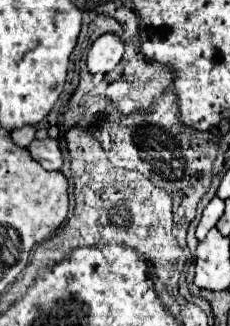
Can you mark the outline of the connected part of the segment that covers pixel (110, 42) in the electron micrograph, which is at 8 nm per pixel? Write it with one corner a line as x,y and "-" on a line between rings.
111,32
103,34
101,38
95,40
95,44
89,50
89,56
87,56
89,72
105,74
105,72
113,70
121,62
123,50
125,50
125,44
117,34
111,34

